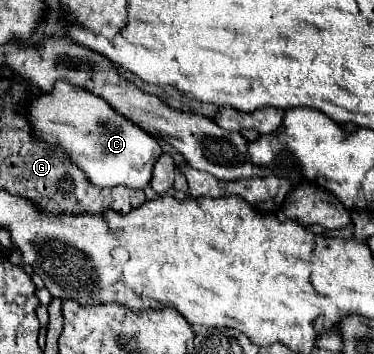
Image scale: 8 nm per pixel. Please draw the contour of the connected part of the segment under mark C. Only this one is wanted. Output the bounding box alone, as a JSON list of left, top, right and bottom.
[29,81,161,189]

